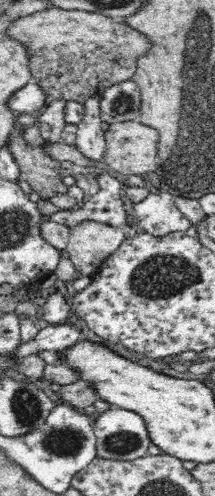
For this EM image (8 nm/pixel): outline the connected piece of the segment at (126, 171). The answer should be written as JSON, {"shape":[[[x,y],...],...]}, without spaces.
{"shape":[[[131,120],[115,122],[104,133],[103,162],[123,175],[147,176],[158,164],[159,130]]]}

